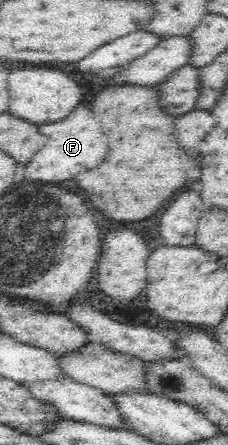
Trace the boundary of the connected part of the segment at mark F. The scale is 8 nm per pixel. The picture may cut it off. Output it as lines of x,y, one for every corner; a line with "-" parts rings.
84,106
74,108
70,116
66,116
60,122
54,124
42,124
38,126
40,134
46,134
50,140
48,144
26,164
26,176
30,180
40,182
64,182
74,178
80,172
88,172
90,168
96,168
108,154
108,142
102,134
102,126
96,122
94,114
86,110

